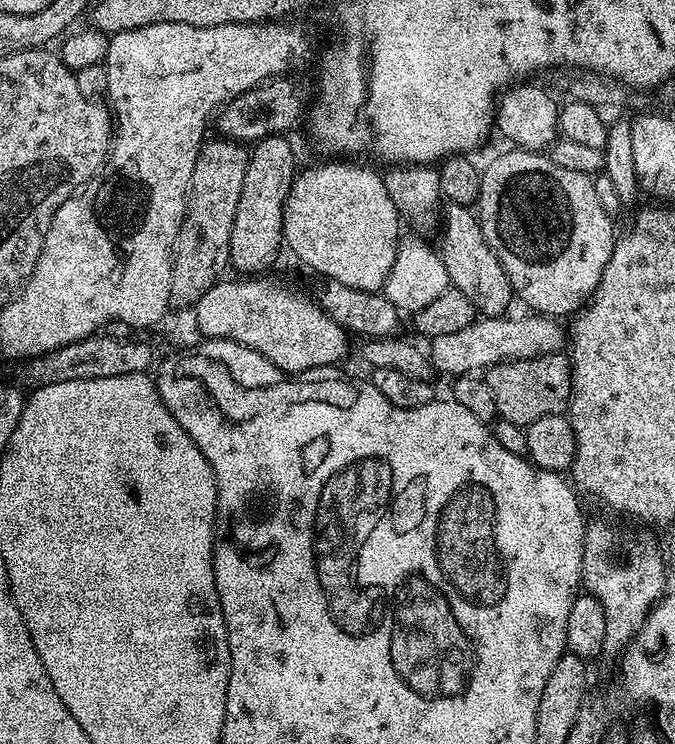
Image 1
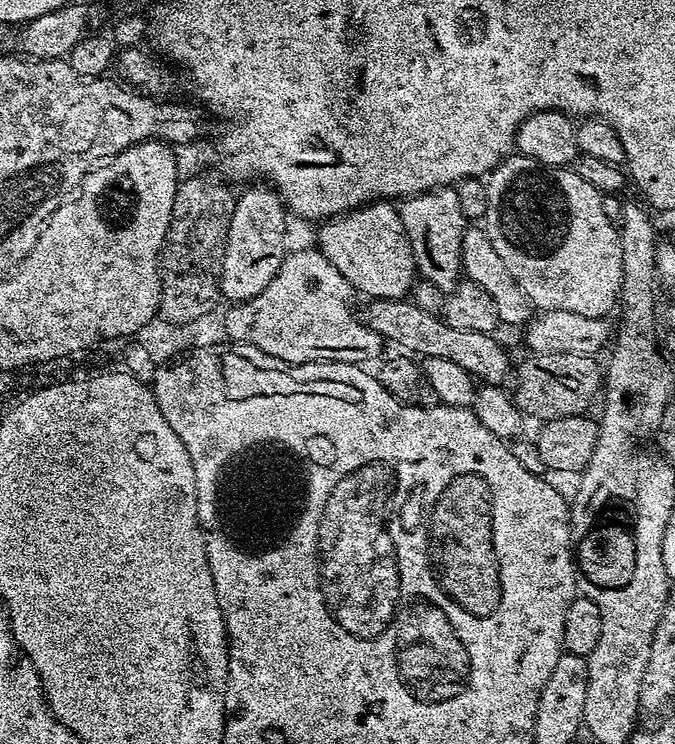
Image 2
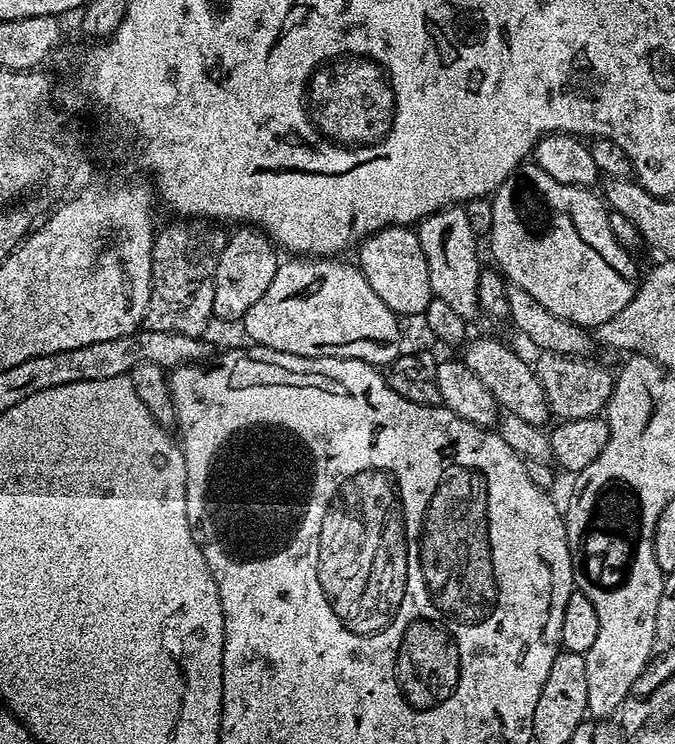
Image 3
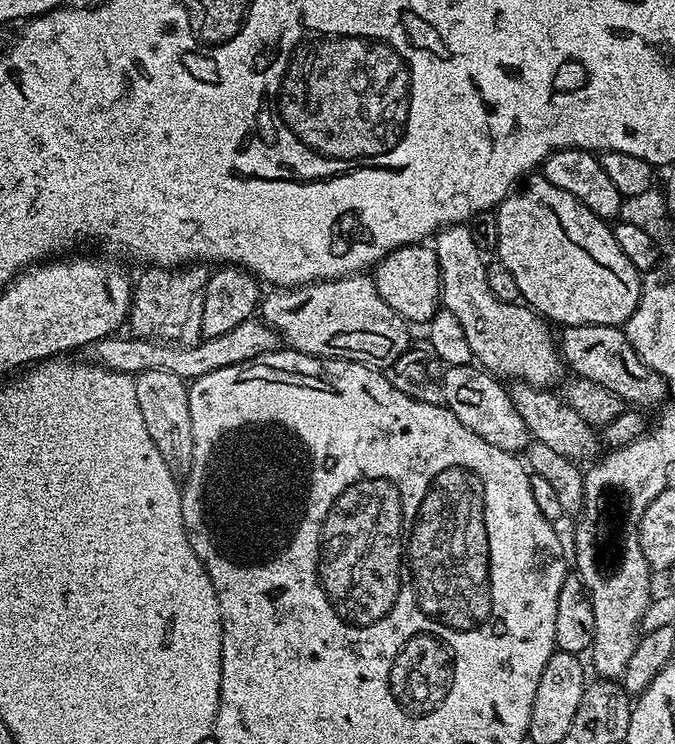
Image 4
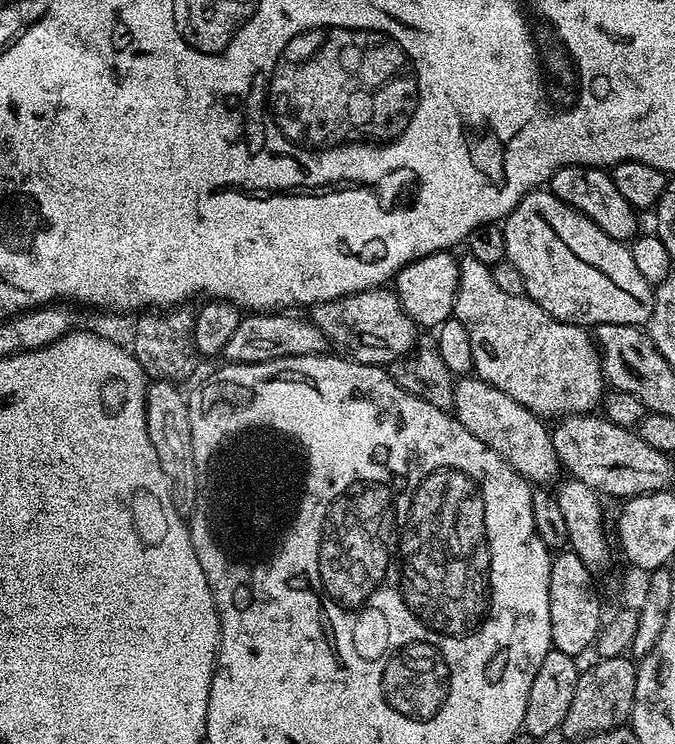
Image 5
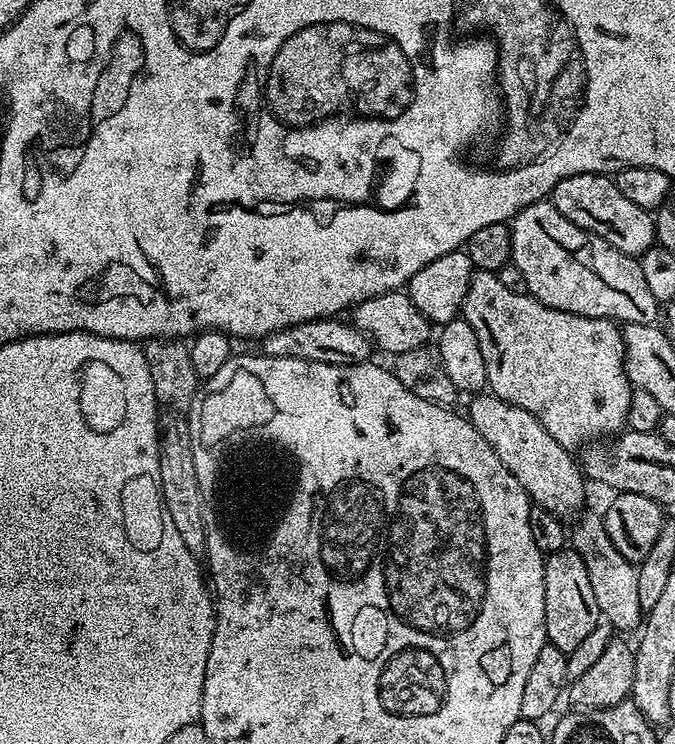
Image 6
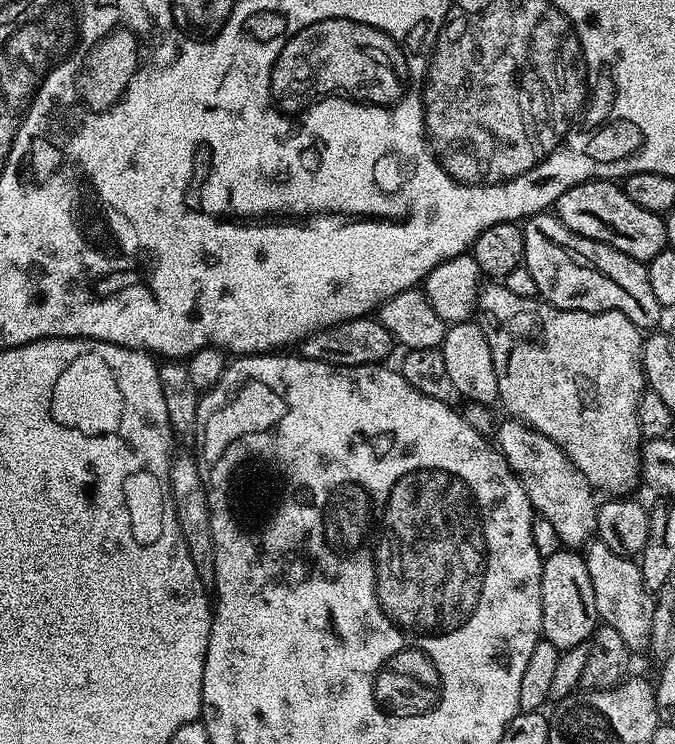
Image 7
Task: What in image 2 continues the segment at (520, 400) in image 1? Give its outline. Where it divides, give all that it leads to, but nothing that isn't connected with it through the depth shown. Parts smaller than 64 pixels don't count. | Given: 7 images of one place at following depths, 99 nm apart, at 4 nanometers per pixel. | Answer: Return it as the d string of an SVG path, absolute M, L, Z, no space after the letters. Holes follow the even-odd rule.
M528 354L520 365L515 365L514 380L516 376L516 392L514 391L514 401L517 408L525 417L533 416L537 422L545 422L552 419L566 418L567 416L579 416L587 413L588 407L592 404L592 399L597 399L602 388L602 368L591 356L582 354Z

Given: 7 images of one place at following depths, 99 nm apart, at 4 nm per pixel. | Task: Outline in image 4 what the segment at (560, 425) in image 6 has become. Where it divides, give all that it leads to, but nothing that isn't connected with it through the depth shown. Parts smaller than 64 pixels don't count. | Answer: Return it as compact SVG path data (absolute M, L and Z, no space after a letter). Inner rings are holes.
M463 223L440 229L435 233L434 247L440 266L443 307L462 322L473 361L484 371L508 382L520 381L543 389L558 383L566 365L554 332L552 336L553 329L539 312L520 302L502 302L493 294L488 285L486 260L474 246L471 227Z

